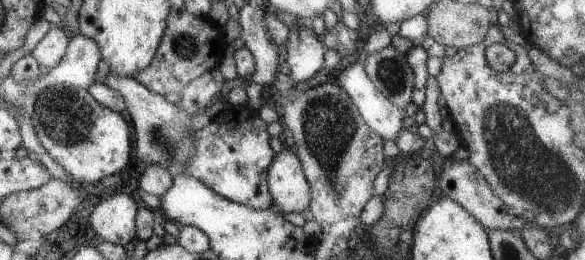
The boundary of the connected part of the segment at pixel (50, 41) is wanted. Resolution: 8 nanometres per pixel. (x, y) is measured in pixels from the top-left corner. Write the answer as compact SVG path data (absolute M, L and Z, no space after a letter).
M62 23L54 24L30 54L40 66L48 66L51 69L66 54L69 39L64 32Z

